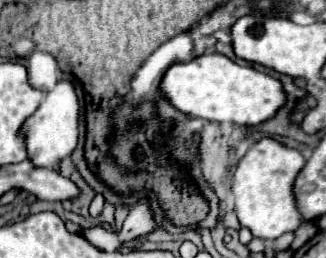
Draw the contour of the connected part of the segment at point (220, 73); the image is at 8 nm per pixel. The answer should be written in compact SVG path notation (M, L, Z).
M204 53L190 63L174 63L166 71L160 83L160 91L178 111L190 117L248 127L256 127L272 119L286 103L286 91L282 81L262 71L256 71L250 65L238 65L220 53Z

